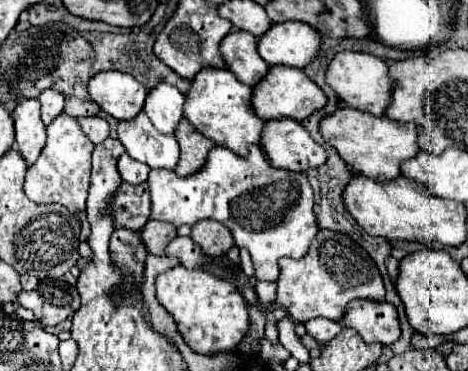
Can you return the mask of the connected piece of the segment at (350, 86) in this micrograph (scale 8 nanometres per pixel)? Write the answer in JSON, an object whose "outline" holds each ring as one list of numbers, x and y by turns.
{"outline":[[350,50,338,52,332,58,332,62,328,64,326,82,338,94,338,98,342,102,346,102,346,106,370,112,374,116,384,116,384,110,388,108,388,104,392,100,392,88,390,88,392,80,388,76,388,66,384,60,380,60,372,54,350,52]]}

